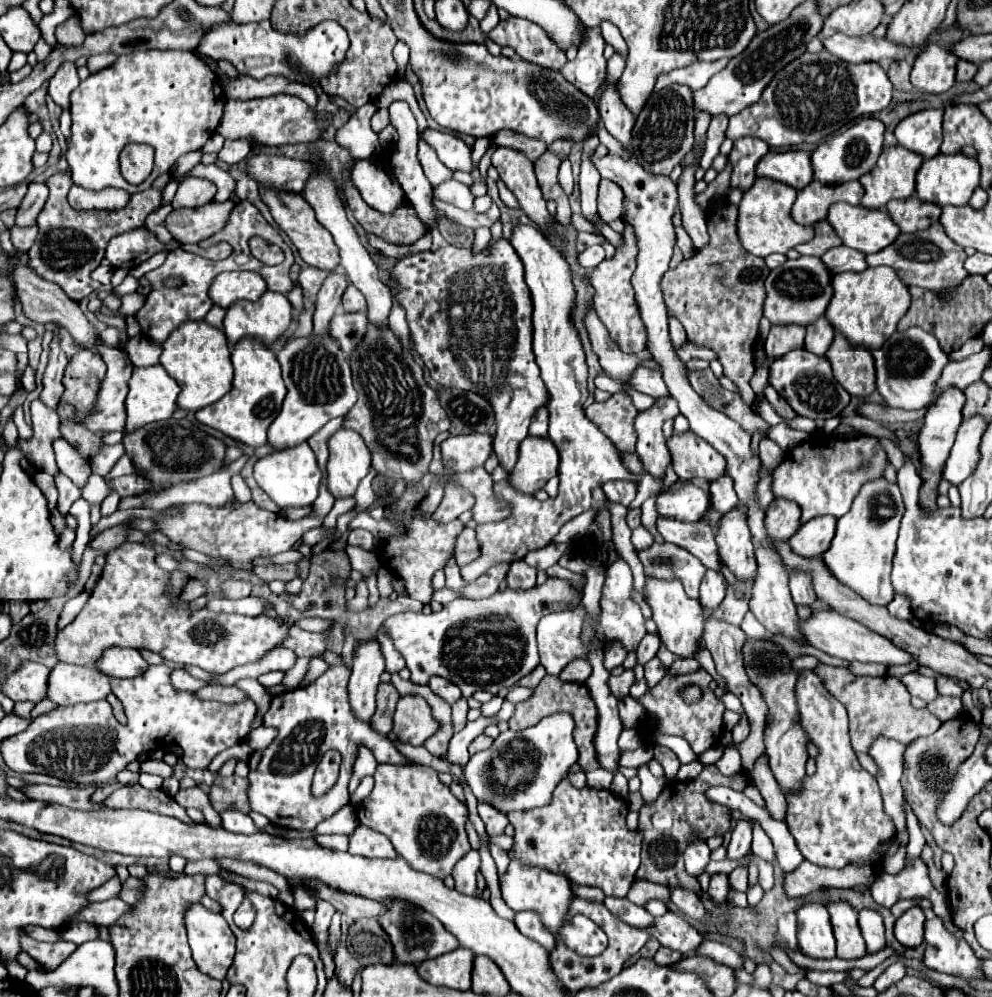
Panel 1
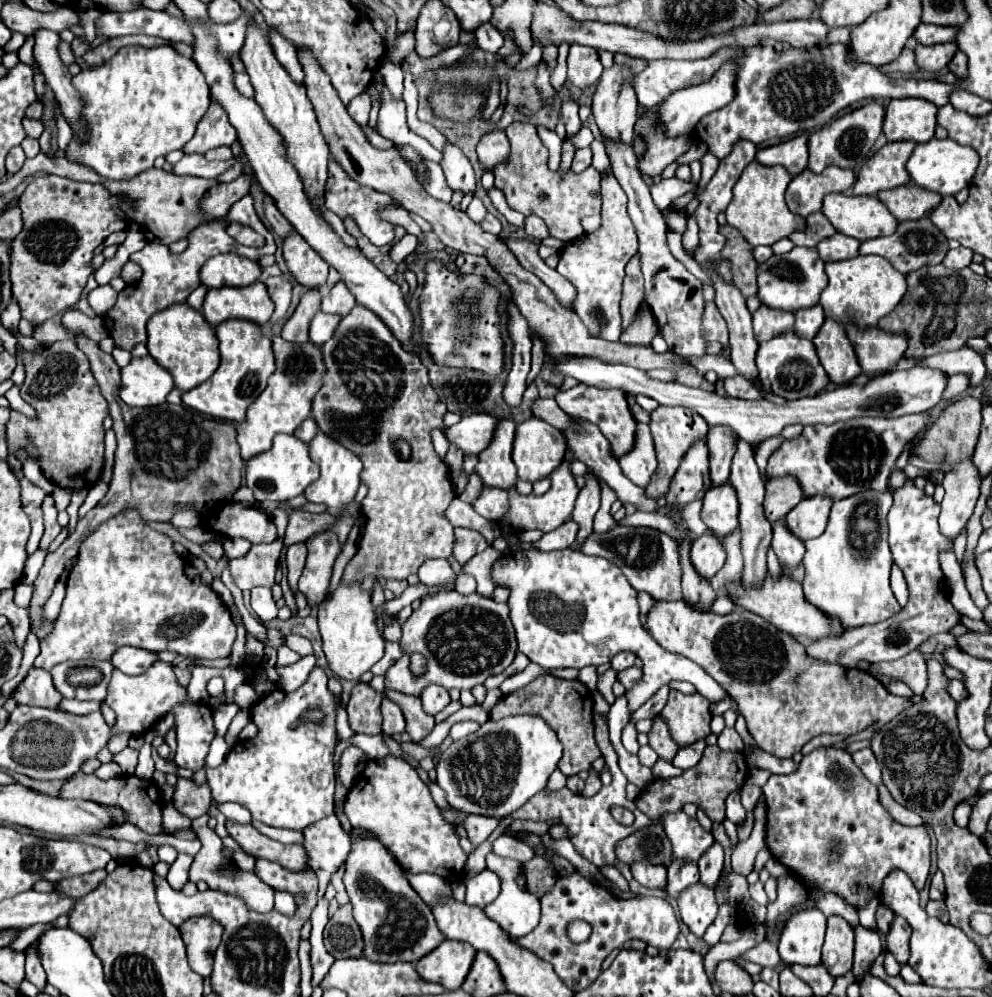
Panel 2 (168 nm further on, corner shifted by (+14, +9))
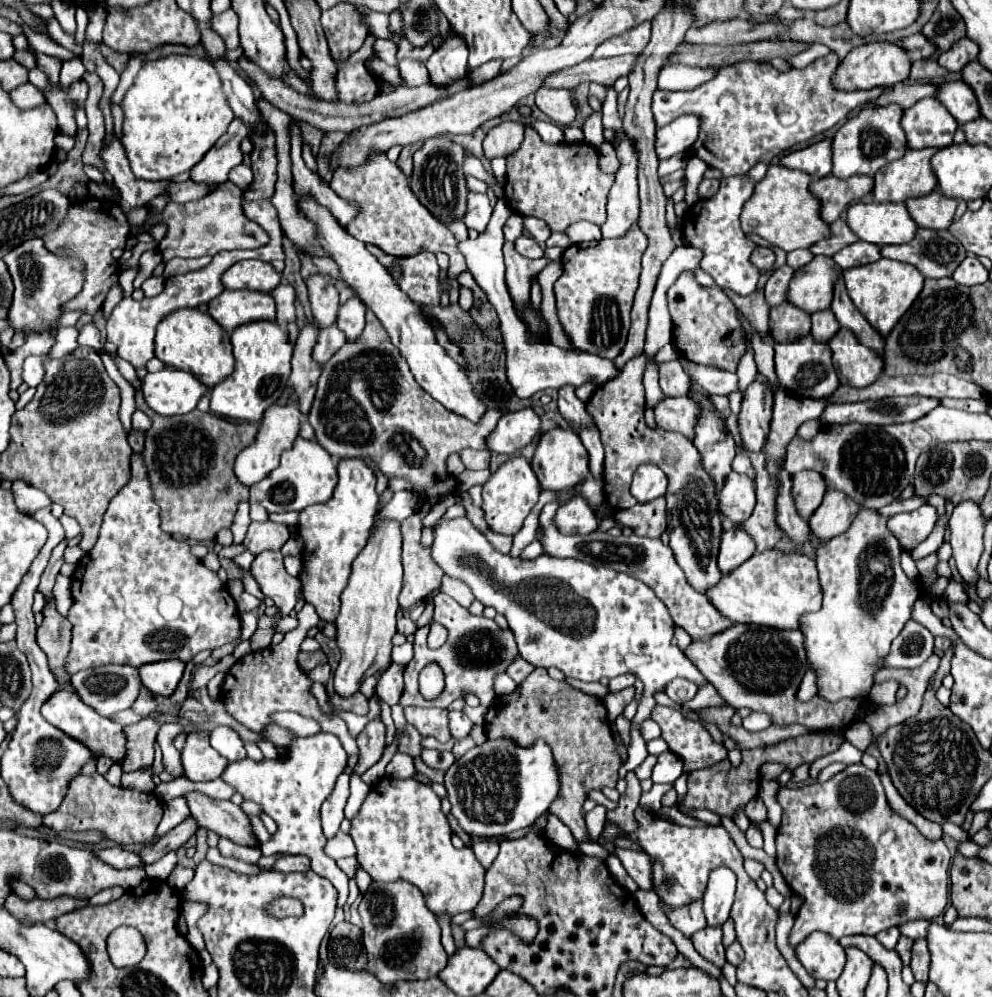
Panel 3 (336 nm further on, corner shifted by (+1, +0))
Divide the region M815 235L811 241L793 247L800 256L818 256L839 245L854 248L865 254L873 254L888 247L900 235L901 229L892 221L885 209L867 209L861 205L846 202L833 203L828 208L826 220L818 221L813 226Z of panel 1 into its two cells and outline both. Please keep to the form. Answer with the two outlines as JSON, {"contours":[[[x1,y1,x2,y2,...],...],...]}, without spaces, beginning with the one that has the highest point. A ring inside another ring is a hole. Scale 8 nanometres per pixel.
{"contours":[[[846,202,833,203,828,208,826,220,834,228,842,244,865,254,873,254,888,247,900,235,901,229,892,221,885,209,867,209,861,205,850,205]],[[818,221,818,223,814,224,813,229,815,235,811,241,793,247,800,256,821,257,826,251,842,245,842,239,838,237,838,234,836,234,836,231,834,231,834,228,831,227,828,221]]]}

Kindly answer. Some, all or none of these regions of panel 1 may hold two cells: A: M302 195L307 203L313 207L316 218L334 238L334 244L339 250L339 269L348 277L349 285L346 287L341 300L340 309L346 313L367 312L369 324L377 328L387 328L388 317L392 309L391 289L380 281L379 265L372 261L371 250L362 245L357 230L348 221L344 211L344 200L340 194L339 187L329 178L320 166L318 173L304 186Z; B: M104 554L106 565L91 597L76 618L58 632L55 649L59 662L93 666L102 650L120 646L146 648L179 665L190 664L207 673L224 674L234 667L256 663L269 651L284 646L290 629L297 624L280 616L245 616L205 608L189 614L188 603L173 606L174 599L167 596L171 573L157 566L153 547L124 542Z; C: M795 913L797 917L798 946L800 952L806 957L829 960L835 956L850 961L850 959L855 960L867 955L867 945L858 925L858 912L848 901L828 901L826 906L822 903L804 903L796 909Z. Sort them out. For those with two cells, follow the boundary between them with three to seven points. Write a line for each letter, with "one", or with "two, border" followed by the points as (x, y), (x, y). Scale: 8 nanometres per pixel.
A: two, border (349, 284), (352, 283), (361, 292), (367, 311)
B: one
C: two, border (826, 906), (825, 909), (829, 915), (836, 943), (835, 956)

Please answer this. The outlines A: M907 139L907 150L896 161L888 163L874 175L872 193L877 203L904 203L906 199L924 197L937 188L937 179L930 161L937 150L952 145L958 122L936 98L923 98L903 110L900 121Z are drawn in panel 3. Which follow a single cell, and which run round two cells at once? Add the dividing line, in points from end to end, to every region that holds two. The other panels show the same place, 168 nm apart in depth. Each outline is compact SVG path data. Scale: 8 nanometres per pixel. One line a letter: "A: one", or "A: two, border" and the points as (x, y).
A: two, border (907, 148), (936, 147), (938, 149)

